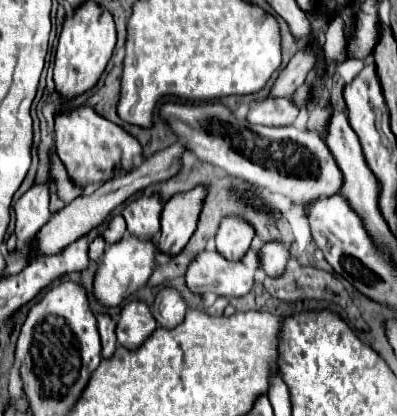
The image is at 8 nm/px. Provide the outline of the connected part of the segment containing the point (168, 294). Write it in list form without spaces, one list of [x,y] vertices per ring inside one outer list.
[[[170,286],[162,288],[156,294],[152,314],[154,314],[156,322],[164,328],[178,326],[178,322],[182,322],[184,314],[186,314],[186,304],[184,304],[180,292],[176,288],[170,288]]]

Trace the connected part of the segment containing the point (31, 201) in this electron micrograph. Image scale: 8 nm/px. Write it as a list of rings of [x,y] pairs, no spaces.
[[[32,184],[14,204],[18,244],[34,238],[38,230],[50,220],[48,184]]]

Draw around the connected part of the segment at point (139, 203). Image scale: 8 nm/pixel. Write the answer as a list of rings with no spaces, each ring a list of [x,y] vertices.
[[[154,192],[150,196],[142,194],[134,200],[130,200],[122,216],[128,224],[128,232],[134,236],[142,236],[146,240],[154,240],[160,232],[160,212],[162,212],[162,200],[160,194]]]

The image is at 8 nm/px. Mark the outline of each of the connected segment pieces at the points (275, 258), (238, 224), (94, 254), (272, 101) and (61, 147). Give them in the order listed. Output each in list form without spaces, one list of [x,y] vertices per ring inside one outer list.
[[[268,242],[262,248],[262,268],[268,276],[282,274],[290,260],[290,248],[284,242]]]
[[[224,216],[216,234],[216,248],[228,260],[240,260],[256,236],[254,226],[242,216]]]
[[[96,236],[96,238],[92,240],[92,244],[90,244],[90,258],[92,258],[94,262],[100,260],[102,254],[104,254],[104,248],[106,248],[104,238],[102,238],[102,236]]]
[[[256,98],[250,102],[250,110],[246,120],[252,124],[266,124],[266,126],[288,126],[296,120],[298,108],[290,104],[290,98]]]
[[[78,106],[68,112],[56,114],[56,126],[54,126],[54,136],[56,136],[56,154],[62,160],[66,172],[72,176],[74,182],[88,186],[96,180],[106,180],[110,174],[122,164],[132,164],[134,156],[142,156],[142,148],[136,142],[134,136],[130,136],[124,128],[118,124],[106,120],[100,116],[94,108],[90,106]]]

